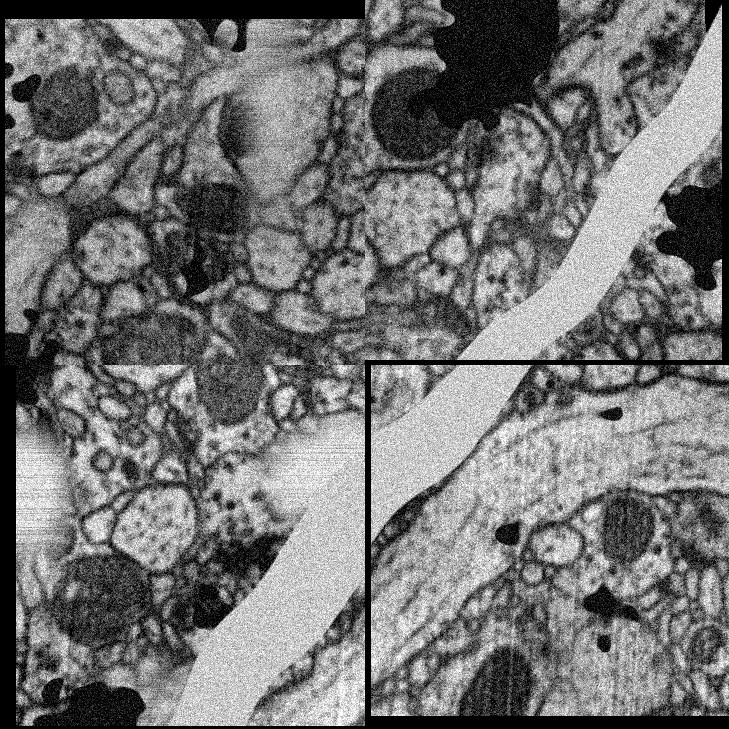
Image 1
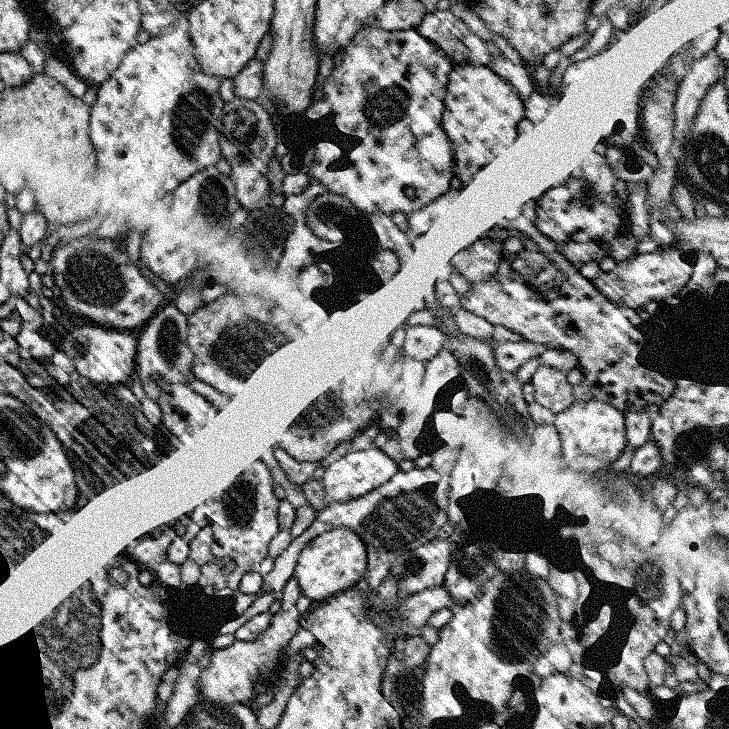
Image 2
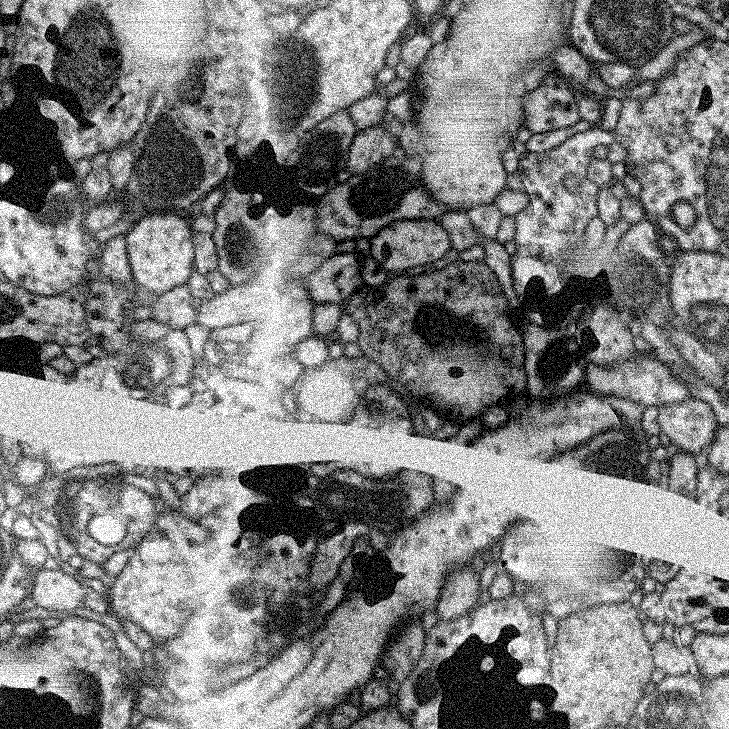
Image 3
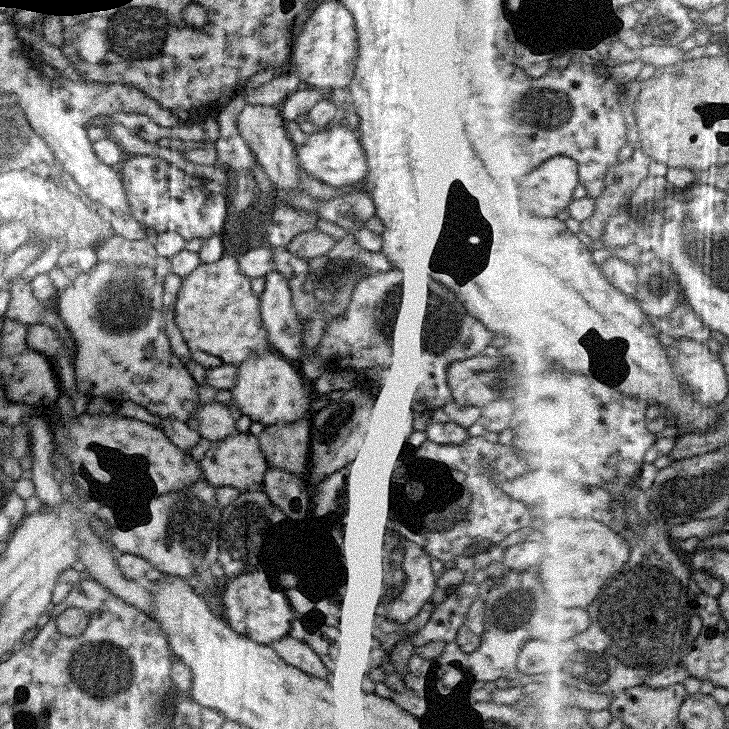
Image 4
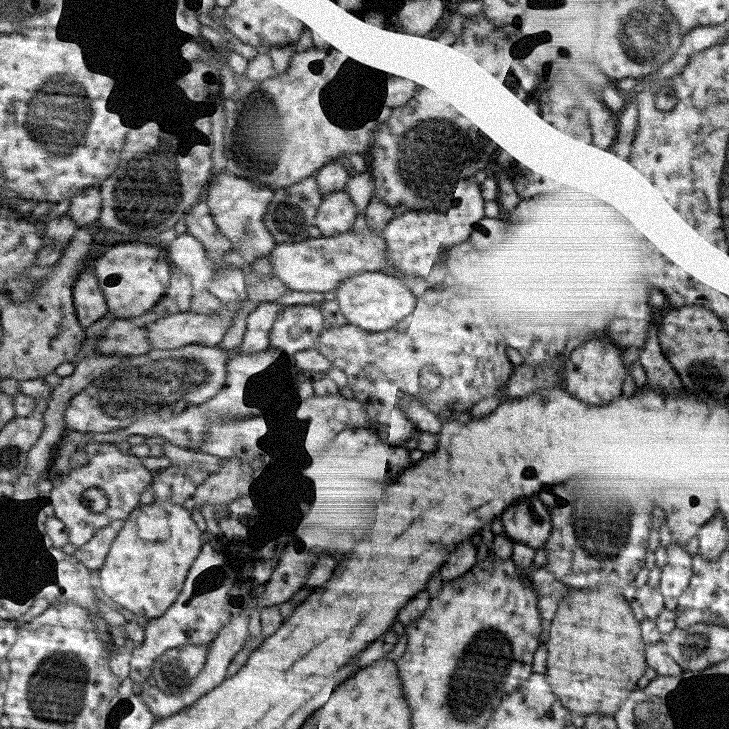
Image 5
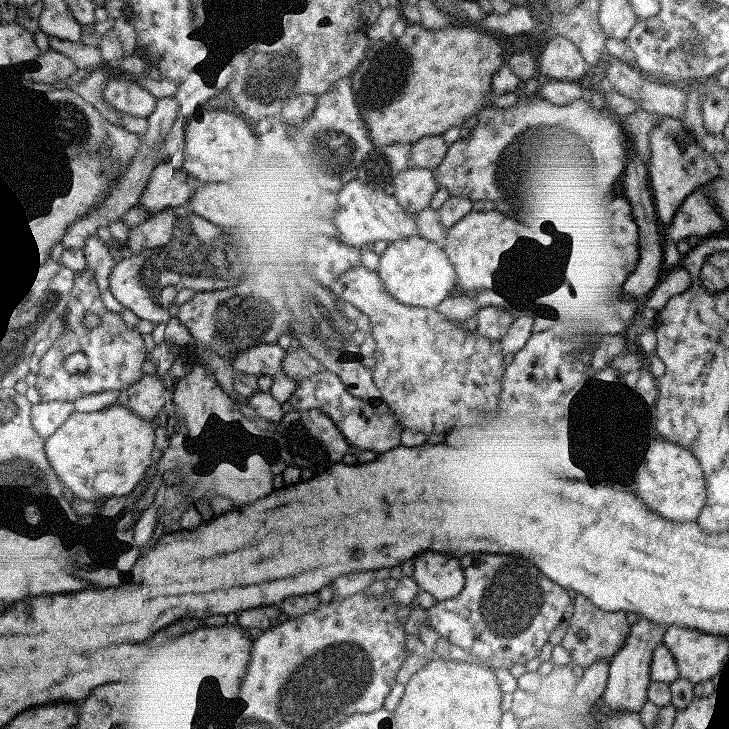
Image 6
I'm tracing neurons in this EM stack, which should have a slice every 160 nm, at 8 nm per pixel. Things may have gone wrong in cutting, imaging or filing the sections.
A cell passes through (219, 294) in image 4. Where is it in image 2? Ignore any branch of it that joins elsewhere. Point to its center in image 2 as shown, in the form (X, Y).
(330, 562)

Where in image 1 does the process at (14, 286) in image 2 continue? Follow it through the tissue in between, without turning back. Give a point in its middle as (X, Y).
(709, 599)

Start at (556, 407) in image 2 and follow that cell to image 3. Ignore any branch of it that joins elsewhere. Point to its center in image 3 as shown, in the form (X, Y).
(177, 308)

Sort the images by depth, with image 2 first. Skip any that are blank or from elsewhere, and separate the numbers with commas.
2, 3, 5, 6, 1, 4

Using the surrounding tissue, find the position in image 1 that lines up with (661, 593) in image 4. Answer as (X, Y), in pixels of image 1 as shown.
(119, 614)

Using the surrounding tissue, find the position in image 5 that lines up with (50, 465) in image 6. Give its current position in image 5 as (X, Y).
(111, 600)

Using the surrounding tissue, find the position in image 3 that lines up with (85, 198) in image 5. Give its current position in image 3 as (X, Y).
(112, 170)

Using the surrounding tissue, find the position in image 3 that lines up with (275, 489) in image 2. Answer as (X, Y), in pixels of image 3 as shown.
(510, 250)

